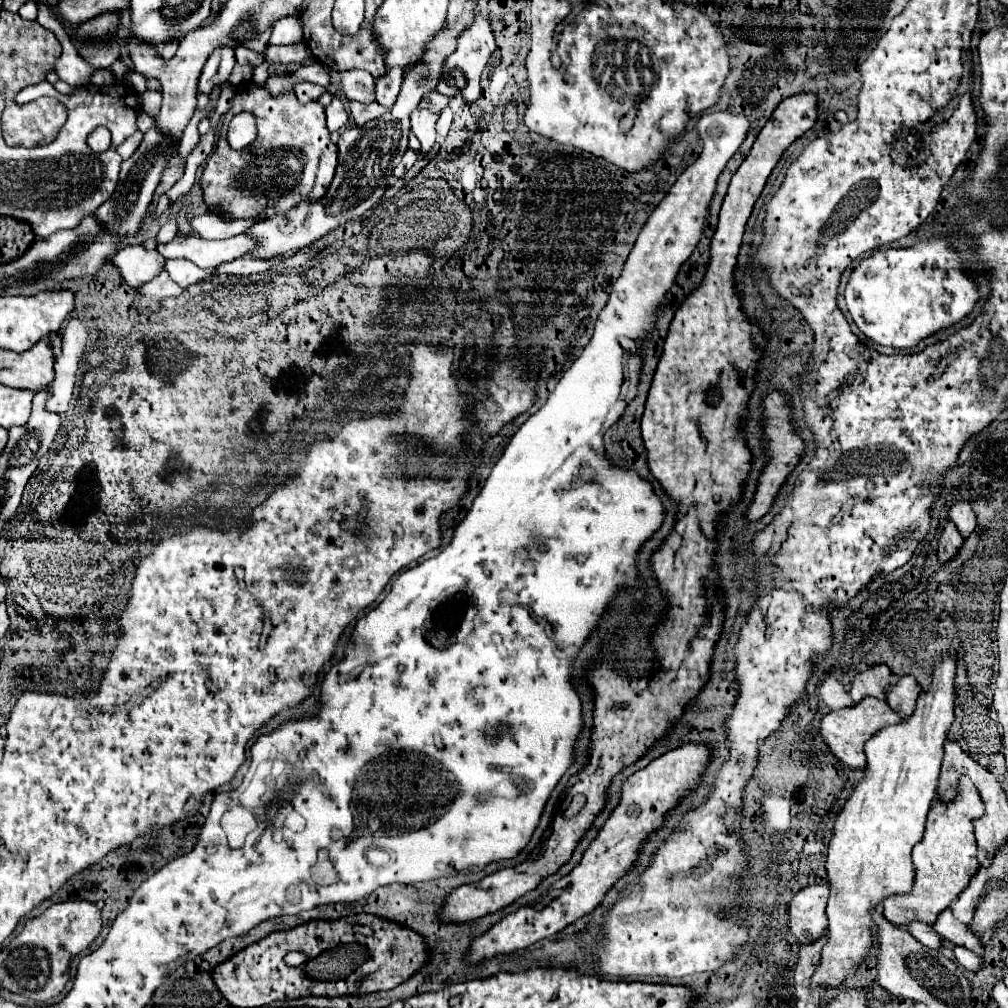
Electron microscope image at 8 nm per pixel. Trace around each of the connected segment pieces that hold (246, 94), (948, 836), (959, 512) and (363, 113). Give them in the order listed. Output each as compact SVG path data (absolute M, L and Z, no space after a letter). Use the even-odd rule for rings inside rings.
M248 81L234 89L234 101L224 117L220 139L206 161L202 173L204 201L218 215L230 213L234 219L268 219L296 207L300 201L318 201L324 197L332 183L336 161L338 149L330 141L324 107L318 101L300 105L294 91L272 95L266 85ZM242 111L254 115L258 133L250 147L234 151L226 143L226 125L230 117Z
M966 777L960 779L958 787L960 787L960 795L954 803L944 805L936 801L928 813L924 839L914 847L912 853L916 865L916 879L914 879L912 893L890 897L884 901L886 919L896 927L906 929L908 923L912 921L922 921L932 925L944 909L950 909L952 901L968 887L970 879L980 869L976 857L978 847L976 847L972 821L984 815L984 805L980 801L978 791L972 787L972 783Z
M960 501L950 509L950 519L958 527L958 531L964 539L976 529L976 513L972 511L972 507L966 501Z
M350 101L350 113L352 113L352 117L354 117L354 121L356 121L358 127L362 127L364 123L368 123L368 121L372 121L372 119L384 115L386 111L388 111L388 109L382 107L380 103L376 103L376 101L370 103L370 105L358 103L358 101Z

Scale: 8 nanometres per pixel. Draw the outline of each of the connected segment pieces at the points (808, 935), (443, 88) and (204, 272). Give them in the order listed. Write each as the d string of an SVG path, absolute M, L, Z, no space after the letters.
M810 885L794 895L790 905L790 929L800 941L800 945L814 943L826 935L826 903L830 887L828 885Z
M478 13L476 21L458 37L458 49L446 59L438 93L448 97L454 97L458 93L454 85L456 71L462 71L466 75L466 83L468 83L466 91L478 91L480 75L486 63L490 61L490 55L494 49L496 45L494 45L490 21Z
M170 259L166 261L166 271L170 273L172 281L176 281L180 287L194 285L198 281L204 281L208 275L214 273L214 269L200 269L188 259Z

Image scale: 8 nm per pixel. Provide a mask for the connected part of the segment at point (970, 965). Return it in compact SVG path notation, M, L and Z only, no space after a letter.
M954 947L954 955L964 969L968 969L968 971L980 971L982 969L982 957L974 955L972 951L968 951L964 947Z

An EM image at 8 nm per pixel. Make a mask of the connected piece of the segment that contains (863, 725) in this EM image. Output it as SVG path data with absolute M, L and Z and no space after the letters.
M866 697L862 699L862 703L846 707L846 709L838 709L838 711L830 711L828 715L822 717L820 723L820 735L824 737L824 741L828 743L828 747L832 749L832 753L846 763L852 769L864 769L866 767L866 755L864 755L864 743L880 729L888 727L888 725L896 725L902 723L902 717L896 715L896 711L892 711L892 707L888 707L886 701L874 699L874 697Z

